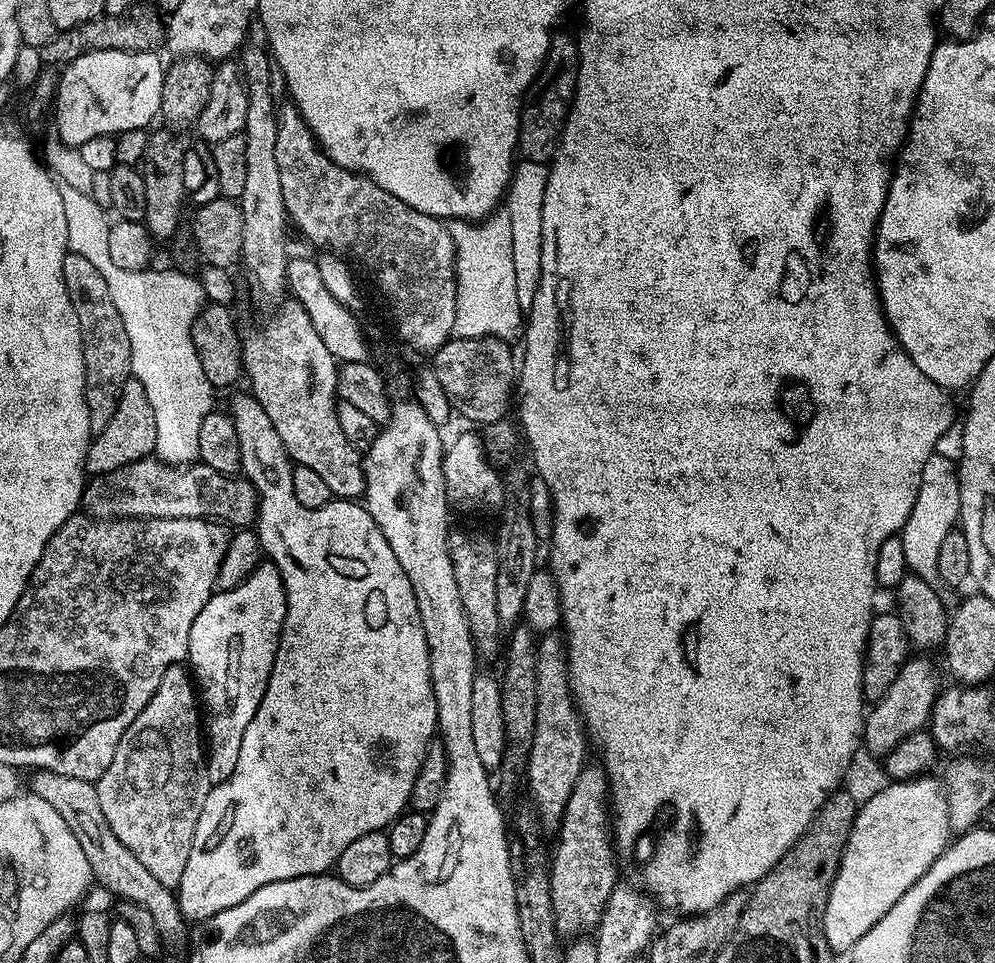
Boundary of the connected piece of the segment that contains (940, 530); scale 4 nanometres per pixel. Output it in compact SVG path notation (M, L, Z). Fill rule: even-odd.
M933 455L922 466L922 482L918 490L918 498L914 502L914 510L910 518L904 524L903 532L899 533L902 542L902 550L906 550L906 562L908 563L908 572L916 576L921 576L923 580L935 581L938 570L938 550L941 549L942 538L957 527L960 519L960 477L958 468L953 461Z

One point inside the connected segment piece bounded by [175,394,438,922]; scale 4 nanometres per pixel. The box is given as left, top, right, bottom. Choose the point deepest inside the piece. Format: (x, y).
(332, 752)

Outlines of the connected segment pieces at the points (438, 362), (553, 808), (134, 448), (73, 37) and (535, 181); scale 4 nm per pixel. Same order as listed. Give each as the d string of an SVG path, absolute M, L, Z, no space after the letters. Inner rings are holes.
M493 336L486 338L462 338L447 340L443 346L431 357L430 368L436 372L438 381L442 384L446 398L457 413L461 412L468 420L480 426L494 424L509 415L508 399L514 396L514 381L518 376L517 361L512 361L513 345L506 340L499 340Z
M544 634L539 637L536 645L536 661L538 662L538 722L534 722L534 742L530 746L530 754L528 755L528 766L526 769L526 777L528 776L528 792L532 795L531 803L534 805L534 811L543 827L551 830L559 829L560 820L564 817L566 810L566 802L570 798L570 794L574 790L574 782L578 782L578 774L586 767L584 760L584 744L586 748L586 733L584 731L584 721L581 717L580 710L576 706L576 699L572 697L572 687L568 681L568 653L566 651L566 640L560 634Z
M130 378L122 386L114 418L106 422L106 430L95 433L84 459L84 471L92 476L105 476L107 472L130 466L130 462L149 459L155 453L157 438L158 426L154 426L154 409L150 407L150 398L146 398L146 389L142 382Z
M101 14L73 28L57 31L55 38L46 42L44 48L39 49L41 61L48 66L56 66L52 64L63 66L74 62L74 58L82 58L84 52L97 52L111 48L123 52L156 52L160 48L163 49L166 44L165 21L159 15L156 16L136 16L133 20L128 20L127 15Z
M521 159L512 169L512 180L506 193L510 246L514 246L514 287L518 293L518 306L525 310L531 309L542 278L542 202L546 202L548 170L548 164Z

